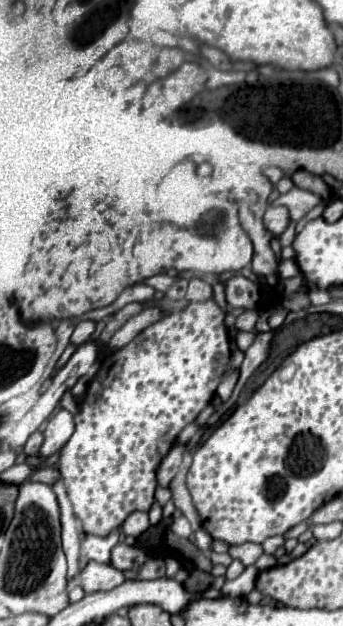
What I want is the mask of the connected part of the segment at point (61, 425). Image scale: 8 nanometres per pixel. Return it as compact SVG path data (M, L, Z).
M60 409L50 421L44 431L44 443L40 447L40 457L50 457L58 453L74 433L74 415L66 409Z

